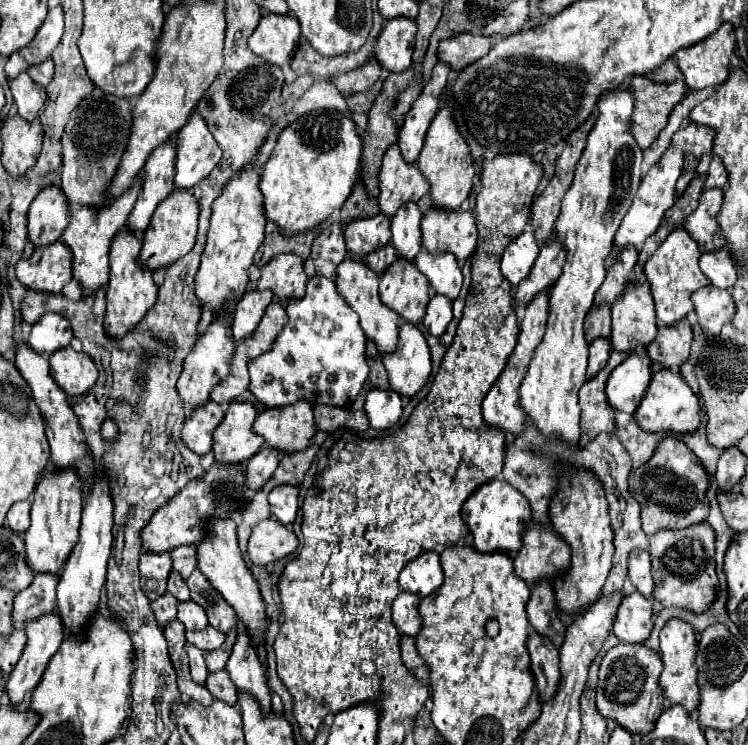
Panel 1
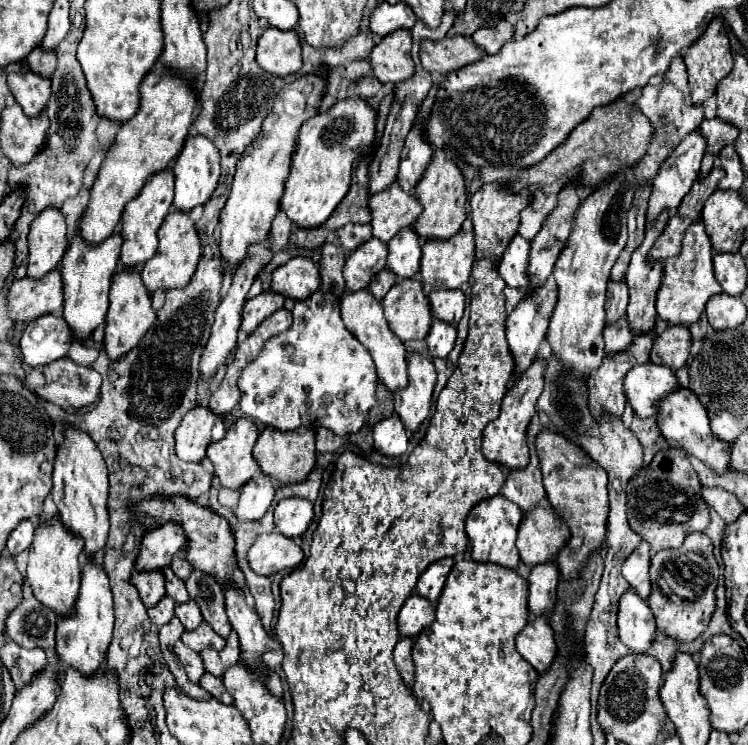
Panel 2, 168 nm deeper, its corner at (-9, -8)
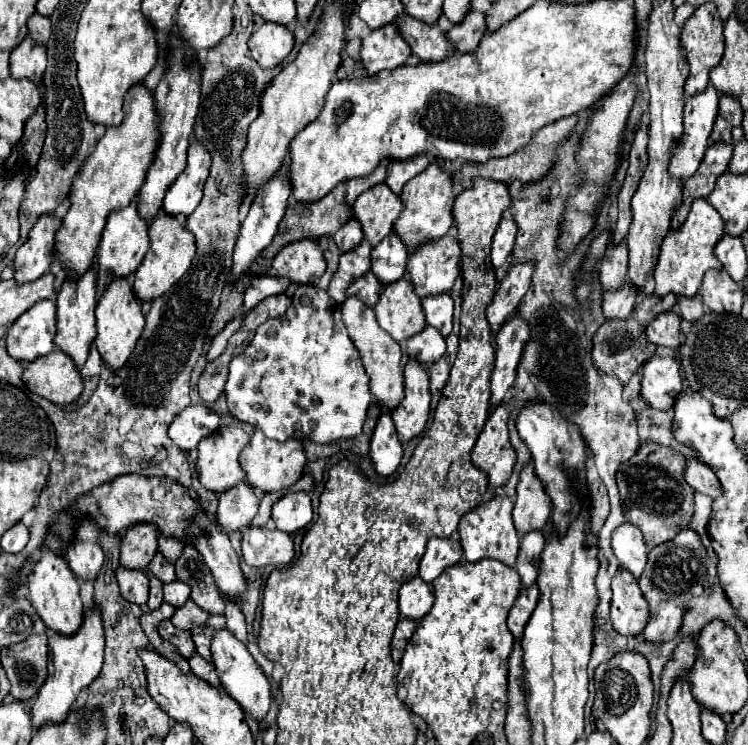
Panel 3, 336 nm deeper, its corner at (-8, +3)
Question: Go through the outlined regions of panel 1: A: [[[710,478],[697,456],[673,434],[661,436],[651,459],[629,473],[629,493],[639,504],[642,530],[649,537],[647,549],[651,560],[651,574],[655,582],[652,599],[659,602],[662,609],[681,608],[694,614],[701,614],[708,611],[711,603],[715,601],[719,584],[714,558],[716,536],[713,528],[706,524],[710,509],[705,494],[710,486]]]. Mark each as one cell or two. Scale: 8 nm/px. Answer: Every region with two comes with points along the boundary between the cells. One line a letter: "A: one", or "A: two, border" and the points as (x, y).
A: two, border (705, 522), (701, 521), (681, 529), (660, 529), (649, 538)

